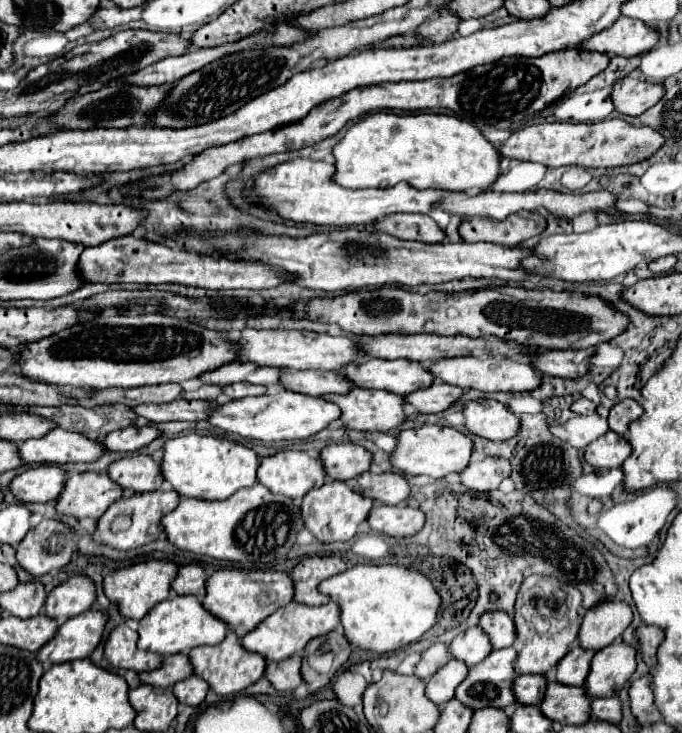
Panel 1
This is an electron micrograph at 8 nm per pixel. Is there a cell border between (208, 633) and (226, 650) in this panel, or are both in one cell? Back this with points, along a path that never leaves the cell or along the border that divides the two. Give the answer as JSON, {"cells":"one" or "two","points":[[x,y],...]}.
{"cells":"two","points":[[187,653],[187,651],[193,650],[198,646],[219,644],[226,637],[227,631],[229,629]]}

